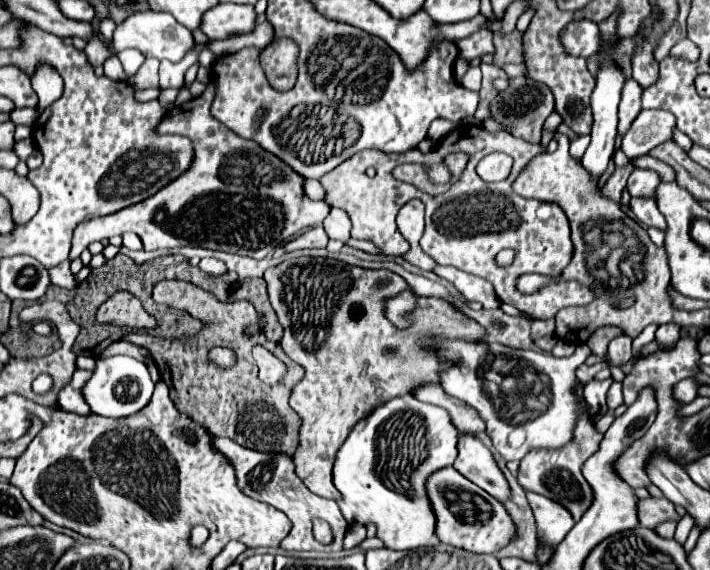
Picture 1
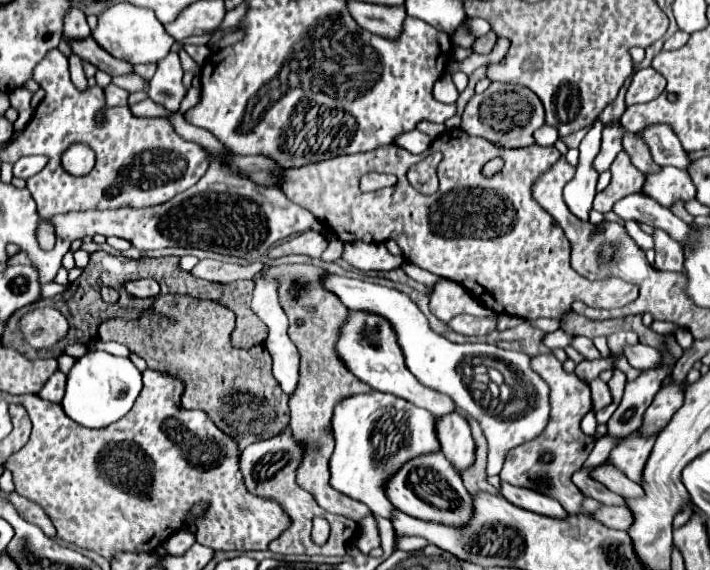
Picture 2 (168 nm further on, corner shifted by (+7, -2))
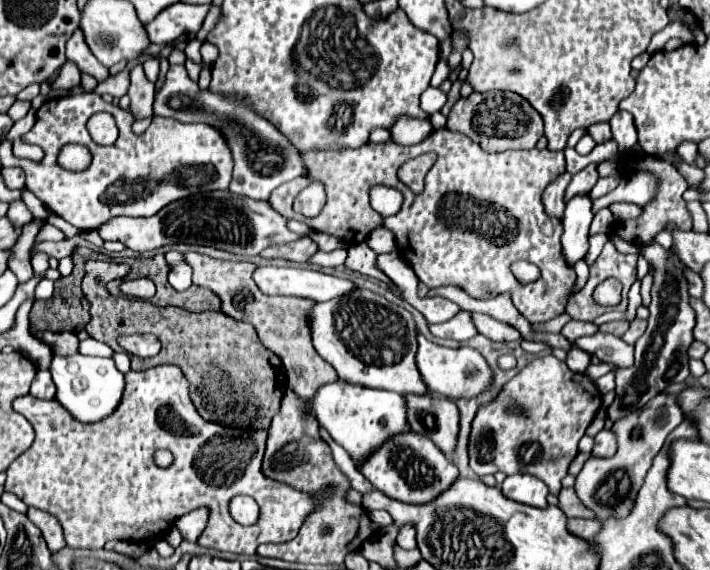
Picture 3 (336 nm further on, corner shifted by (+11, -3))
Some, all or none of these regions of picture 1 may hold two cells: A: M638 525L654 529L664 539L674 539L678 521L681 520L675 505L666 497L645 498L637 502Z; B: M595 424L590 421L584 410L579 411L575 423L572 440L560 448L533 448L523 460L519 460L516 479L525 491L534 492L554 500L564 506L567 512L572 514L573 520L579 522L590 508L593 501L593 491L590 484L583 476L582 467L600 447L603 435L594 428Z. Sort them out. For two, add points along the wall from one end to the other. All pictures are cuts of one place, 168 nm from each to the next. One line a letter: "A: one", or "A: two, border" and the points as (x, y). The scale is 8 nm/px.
A: two, border (677, 521), (670, 518), (665, 519), (655, 524), (653, 528)
B: one

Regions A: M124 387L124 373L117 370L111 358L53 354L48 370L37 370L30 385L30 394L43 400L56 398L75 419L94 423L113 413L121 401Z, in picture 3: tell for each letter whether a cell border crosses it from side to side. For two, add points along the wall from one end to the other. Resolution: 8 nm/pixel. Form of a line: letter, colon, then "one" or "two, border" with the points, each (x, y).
A: two, border (49, 370), (55, 387), (56, 397)

